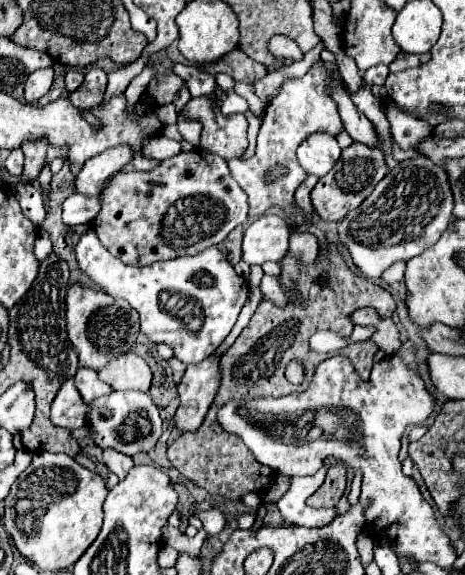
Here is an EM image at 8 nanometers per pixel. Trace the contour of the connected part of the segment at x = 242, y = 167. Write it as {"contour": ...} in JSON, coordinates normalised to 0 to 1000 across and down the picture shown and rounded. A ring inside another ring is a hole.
{"contour":[[[682,110],[682,120],[673,120],[673,130],[656,130],[647,137],[613,137],[600,162],[583,172],[583,179],[570,186],[570,207],[553,235],[553,263],[540,277],[497,277],[492,294],[514,325],[535,339],[535,377],[566,374],[578,360],[609,363],[617,377],[622,395],[622,437],[617,447],[647,450],[647,457],[673,457],[669,450],[682,450],[686,443],[686,423],[682,412],[669,405],[647,405],[634,391],[634,346],[630,336],[643,325],[643,318],[656,311],[656,297],[647,294],[639,280],[639,256],[656,238],[665,238],[673,228],[699,228],[708,235],[725,235],[733,228],[738,214],[725,197],[725,183],[712,172],[708,162],[708,137],[699,137],[699,120],[690,110]],[[587,290],[613,290],[617,301],[596,311],[574,311]]]}

